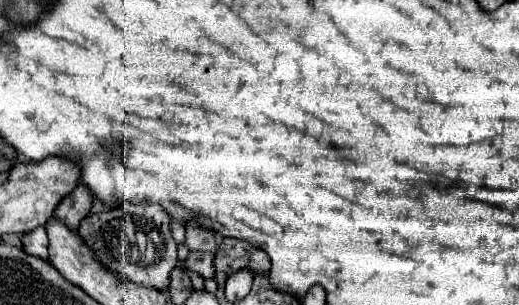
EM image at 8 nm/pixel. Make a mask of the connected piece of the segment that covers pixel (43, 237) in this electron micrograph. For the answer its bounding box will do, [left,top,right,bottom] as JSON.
[21,226,47,260]

